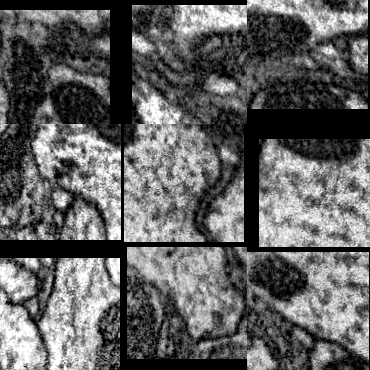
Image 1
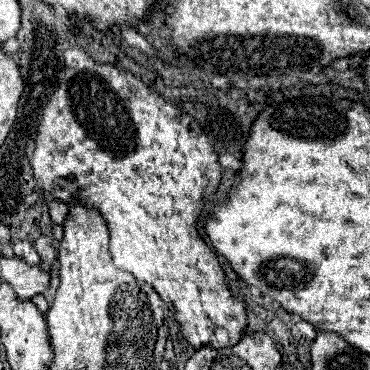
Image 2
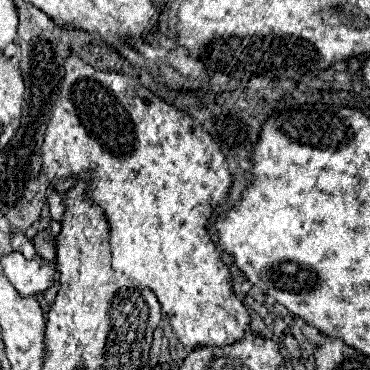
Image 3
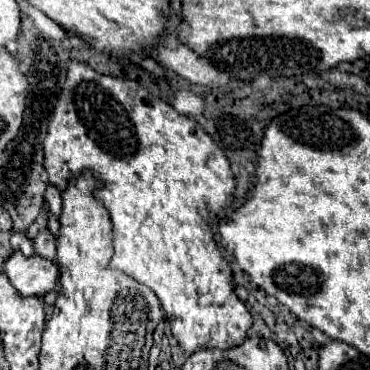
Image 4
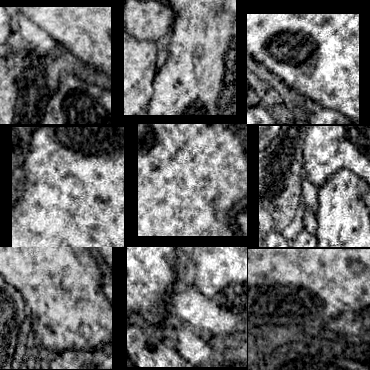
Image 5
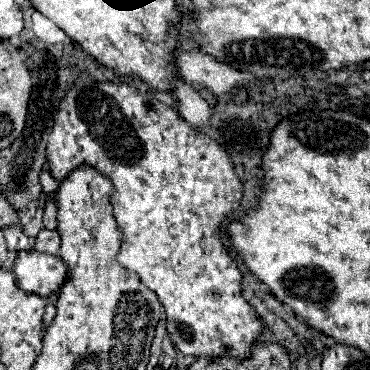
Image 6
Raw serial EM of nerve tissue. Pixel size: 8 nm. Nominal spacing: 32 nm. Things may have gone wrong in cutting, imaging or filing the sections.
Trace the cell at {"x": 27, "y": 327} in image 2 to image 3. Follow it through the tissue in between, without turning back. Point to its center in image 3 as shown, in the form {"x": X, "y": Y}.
{"x": 23, "y": 328}

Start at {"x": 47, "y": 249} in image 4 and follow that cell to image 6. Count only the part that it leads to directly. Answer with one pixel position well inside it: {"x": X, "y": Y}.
{"x": 48, "y": 242}

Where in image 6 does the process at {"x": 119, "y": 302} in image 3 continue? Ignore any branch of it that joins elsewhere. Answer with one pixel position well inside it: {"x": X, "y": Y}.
{"x": 105, "y": 321}

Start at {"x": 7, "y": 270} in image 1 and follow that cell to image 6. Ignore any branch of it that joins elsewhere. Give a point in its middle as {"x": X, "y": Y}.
{"x": 36, "y": 273}

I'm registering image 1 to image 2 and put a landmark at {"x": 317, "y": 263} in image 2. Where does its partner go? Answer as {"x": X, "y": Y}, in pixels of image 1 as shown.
{"x": 310, "y": 271}

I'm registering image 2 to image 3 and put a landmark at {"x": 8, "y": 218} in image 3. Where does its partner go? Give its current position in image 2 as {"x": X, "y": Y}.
{"x": 9, "y": 222}

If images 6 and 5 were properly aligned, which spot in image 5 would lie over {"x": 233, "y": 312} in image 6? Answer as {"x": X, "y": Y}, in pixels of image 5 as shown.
{"x": 98, "y": 310}

